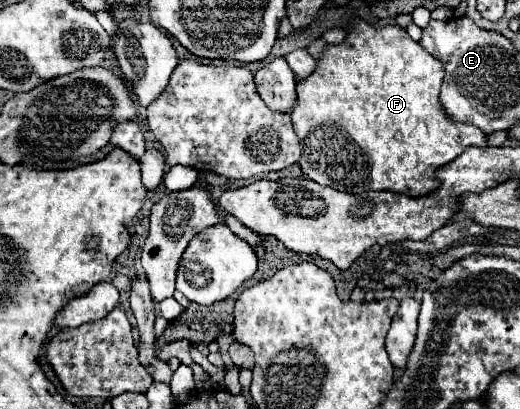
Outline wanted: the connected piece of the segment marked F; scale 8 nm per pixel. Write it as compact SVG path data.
M354 17L348 21L346 39L338 45L326 45L316 59L314 71L296 83L296 107L292 109L294 131L300 139L302 173L324 185L344 193L362 193L370 189L388 189L410 197L420 197L438 187L434 171L454 161L466 147L486 147L486 135L478 127L448 121L438 95L444 77L444 65L424 51L420 43L410 39L406 29L398 25L374 27Z

